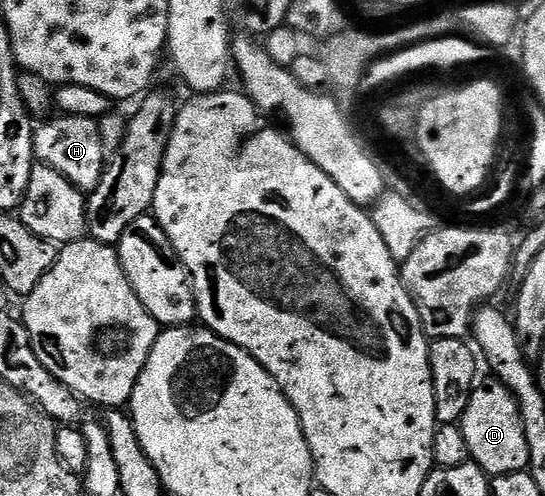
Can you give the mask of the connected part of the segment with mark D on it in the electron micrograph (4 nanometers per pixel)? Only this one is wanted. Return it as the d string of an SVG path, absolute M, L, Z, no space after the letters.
M496 380L488 381L482 381L473 387L467 412L463 412L459 423L463 440L467 440L470 459L490 476L528 471L527 432L523 432L519 404L503 383Z

